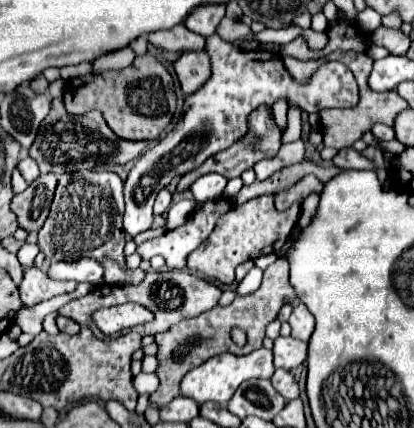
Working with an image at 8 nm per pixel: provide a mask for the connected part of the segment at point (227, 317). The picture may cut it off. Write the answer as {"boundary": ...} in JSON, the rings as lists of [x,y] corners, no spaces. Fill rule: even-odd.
{"boundary":[[[280,256],[274,264],[270,264],[264,270],[264,280],[260,288],[252,294],[246,296],[236,296],[232,304],[228,306],[214,306],[212,310],[196,316],[182,320],[180,324],[172,326],[168,332],[156,334],[154,342],[158,344],[158,368],[156,374],[160,378],[160,386],[154,396],[150,396],[150,404],[156,404],[158,408],[164,408],[174,396],[180,396],[180,380],[196,366],[204,364],[208,358],[222,354],[222,352],[232,352],[232,354],[248,354],[254,352],[262,346],[264,340],[264,328],[270,320],[274,320],[284,304],[292,304],[296,300],[294,286],[290,286],[288,280],[288,258]],[[232,328],[240,328],[246,332],[246,344],[238,346],[234,344],[230,332]]]}

